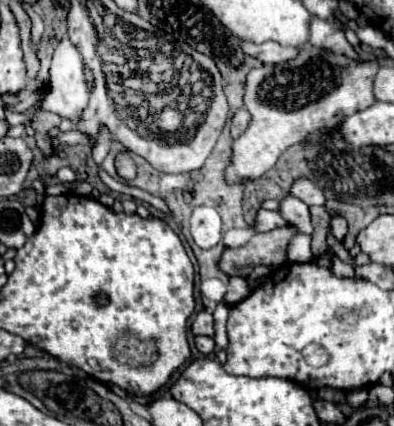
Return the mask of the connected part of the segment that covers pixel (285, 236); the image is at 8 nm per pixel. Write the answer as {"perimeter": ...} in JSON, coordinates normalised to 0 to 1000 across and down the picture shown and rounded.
{"perimeter":[[[736,523],[680,547],[650,547],[619,580],[569,585],[558,631],[584,650],[629,650],[655,622],[706,631],[731,613],[726,585],[746,552],[756,552],[756,533]]]}

